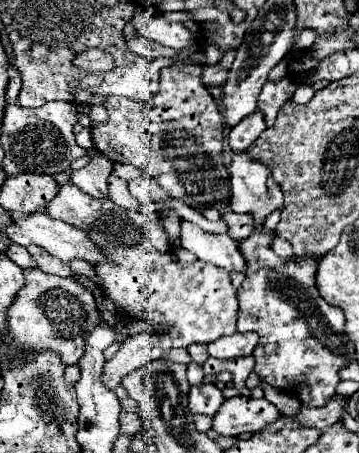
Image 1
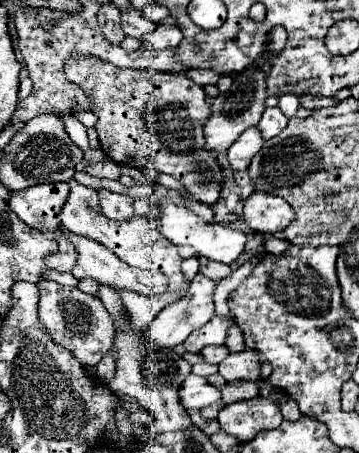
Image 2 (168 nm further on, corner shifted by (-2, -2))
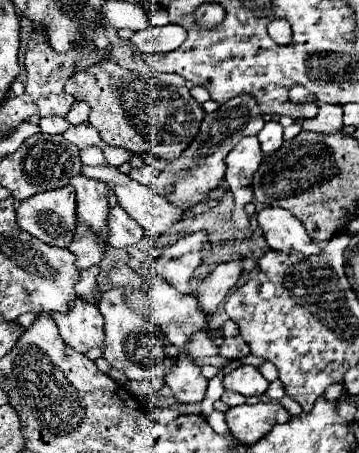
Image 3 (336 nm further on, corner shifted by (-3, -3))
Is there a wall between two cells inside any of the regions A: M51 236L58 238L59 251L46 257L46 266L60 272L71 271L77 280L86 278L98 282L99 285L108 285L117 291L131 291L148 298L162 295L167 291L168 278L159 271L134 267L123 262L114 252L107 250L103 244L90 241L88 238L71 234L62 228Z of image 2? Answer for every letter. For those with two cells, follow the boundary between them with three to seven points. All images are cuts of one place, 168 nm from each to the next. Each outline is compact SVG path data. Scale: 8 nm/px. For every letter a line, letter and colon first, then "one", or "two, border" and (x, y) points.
A: two, border (58, 238), (63, 234), (75, 246), (77, 258), (72, 270)

